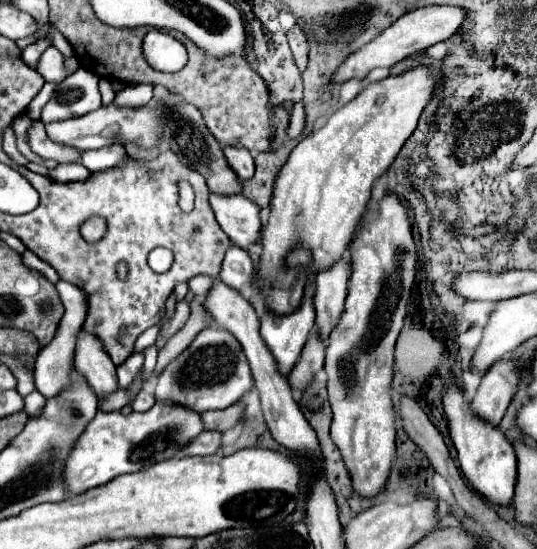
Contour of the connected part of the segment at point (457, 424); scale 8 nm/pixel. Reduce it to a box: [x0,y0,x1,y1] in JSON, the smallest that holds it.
[443,382,517,506]

